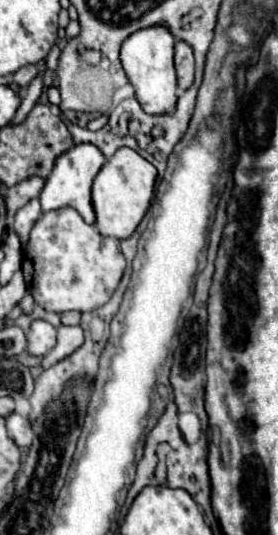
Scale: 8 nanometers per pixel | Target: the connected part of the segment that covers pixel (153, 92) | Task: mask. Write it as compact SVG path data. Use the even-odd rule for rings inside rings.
M148 27L132 33L120 51L128 81L134 85L136 99L146 113L174 113L176 109L176 73L174 73L174 37L166 27Z

